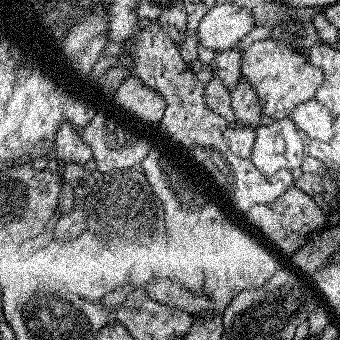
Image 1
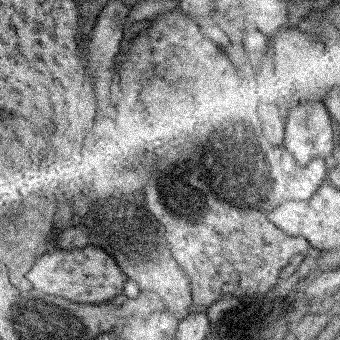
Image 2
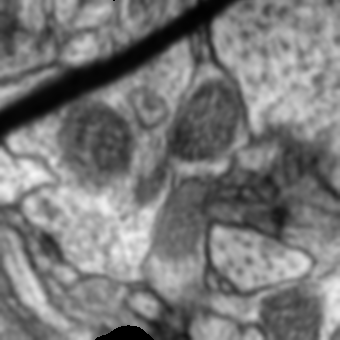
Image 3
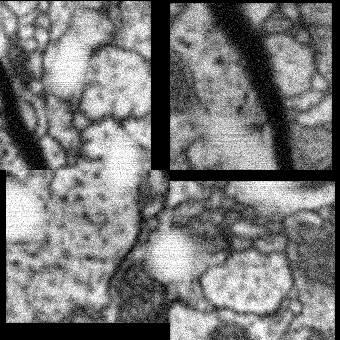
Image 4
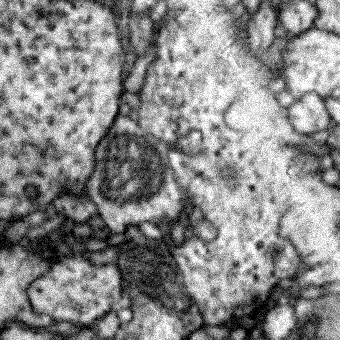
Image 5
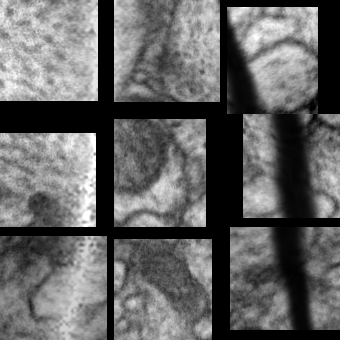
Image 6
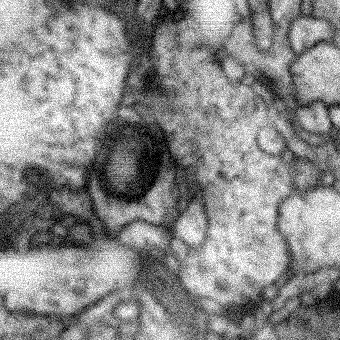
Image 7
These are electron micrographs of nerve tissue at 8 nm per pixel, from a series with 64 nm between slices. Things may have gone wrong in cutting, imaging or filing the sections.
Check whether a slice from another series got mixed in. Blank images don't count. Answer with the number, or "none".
none

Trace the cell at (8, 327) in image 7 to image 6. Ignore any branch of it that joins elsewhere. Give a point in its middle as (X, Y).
(3, 308)

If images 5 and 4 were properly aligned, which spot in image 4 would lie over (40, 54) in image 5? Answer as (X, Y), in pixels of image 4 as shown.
(56, 186)

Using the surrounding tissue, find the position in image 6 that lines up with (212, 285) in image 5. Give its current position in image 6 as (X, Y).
(237, 250)

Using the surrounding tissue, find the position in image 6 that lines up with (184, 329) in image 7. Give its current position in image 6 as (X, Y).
(185, 312)

